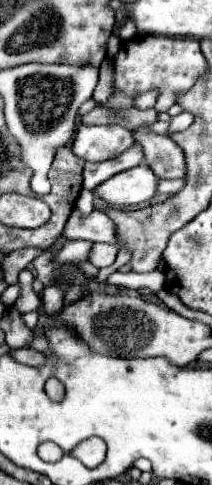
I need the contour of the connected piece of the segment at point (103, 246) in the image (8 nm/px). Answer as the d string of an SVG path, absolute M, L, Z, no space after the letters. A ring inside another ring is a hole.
M93 243L91 247L91 255L89 255L89 261L95 265L95 267L109 267L113 261L115 261L115 255L117 255L117 247L115 245L107 245L107 243Z

